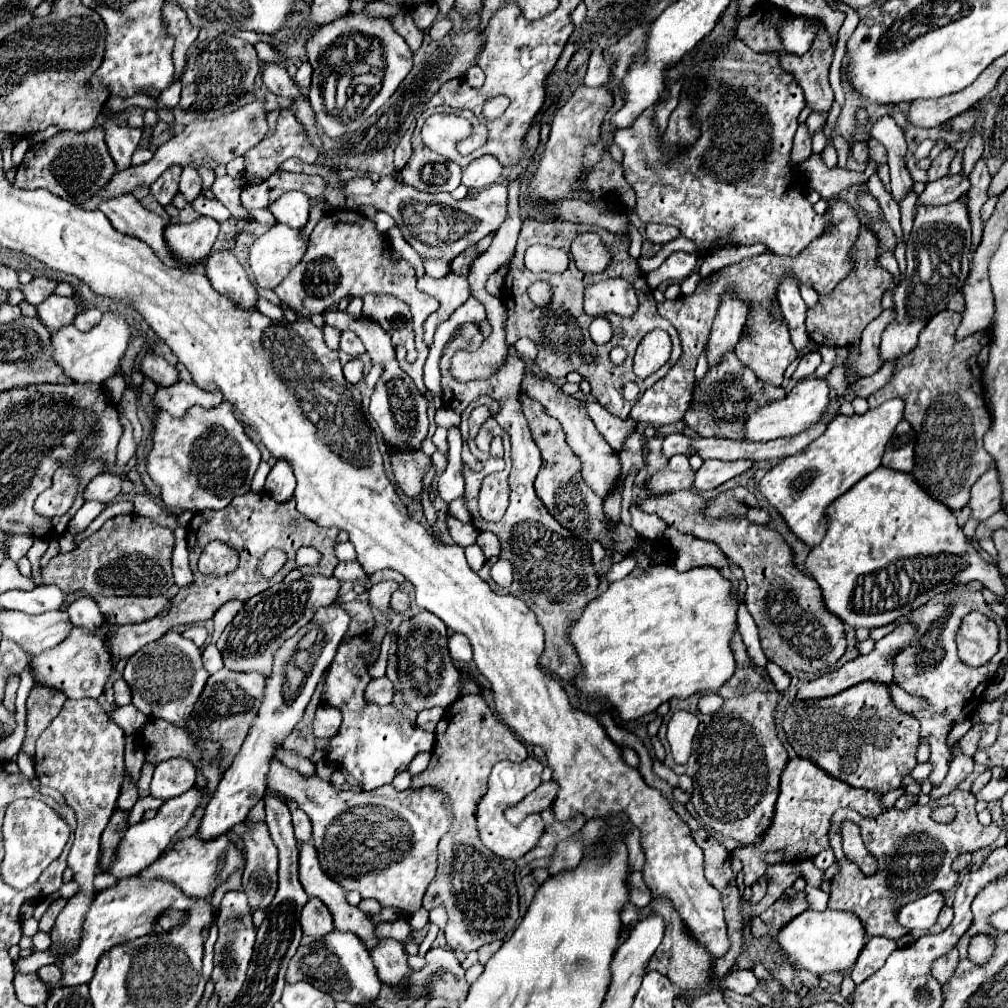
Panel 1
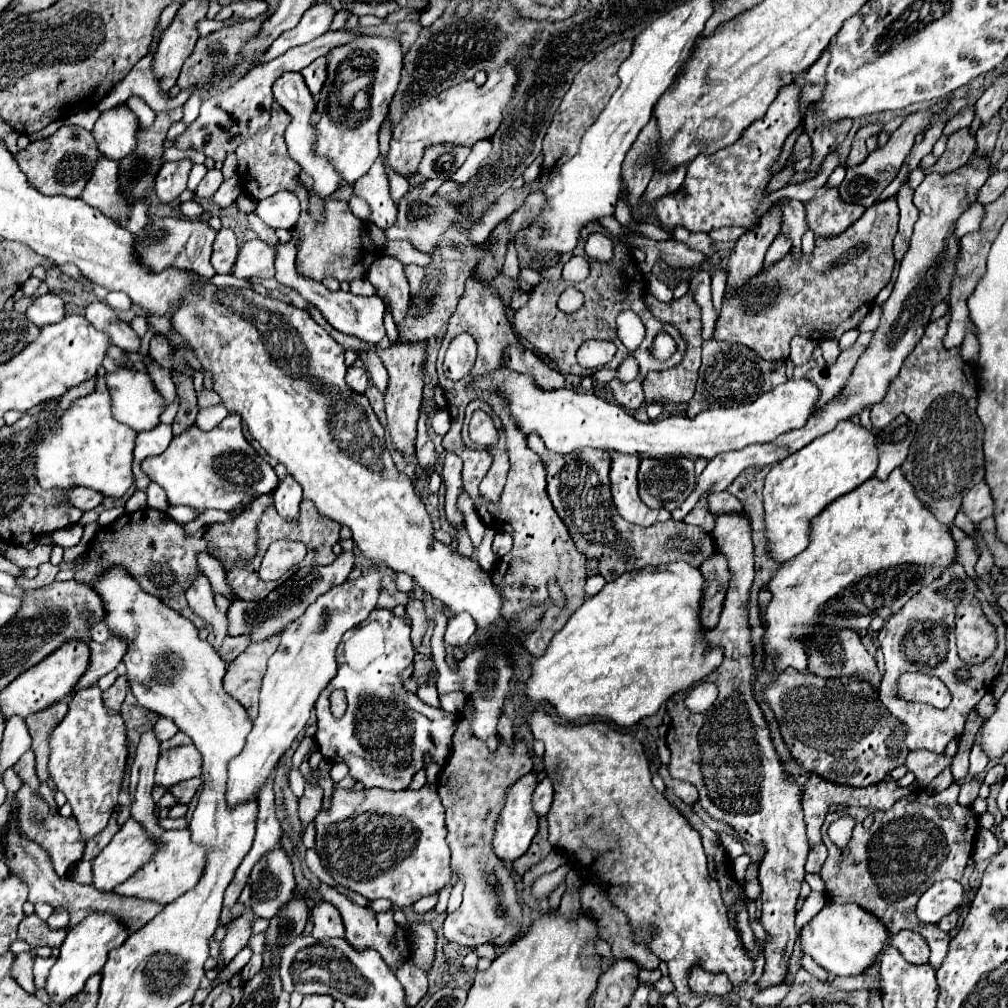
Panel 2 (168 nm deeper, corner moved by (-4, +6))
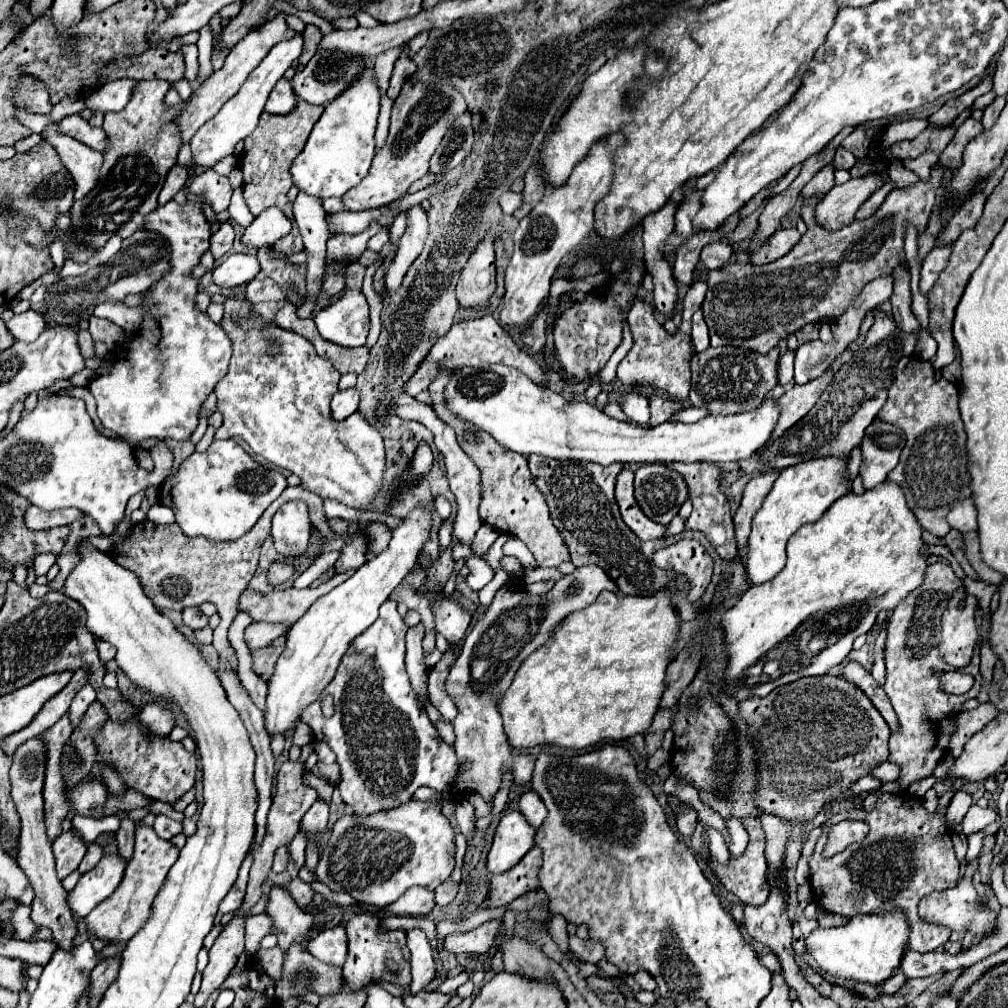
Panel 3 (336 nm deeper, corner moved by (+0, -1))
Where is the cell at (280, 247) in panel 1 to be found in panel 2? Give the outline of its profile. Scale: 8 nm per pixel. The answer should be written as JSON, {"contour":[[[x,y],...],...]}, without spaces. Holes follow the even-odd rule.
{"contour":[[[260,239],[246,241],[238,251],[236,263],[232,267],[232,275],[238,279],[274,277],[274,255],[276,255],[276,251],[272,249],[272,245],[268,245]]]}

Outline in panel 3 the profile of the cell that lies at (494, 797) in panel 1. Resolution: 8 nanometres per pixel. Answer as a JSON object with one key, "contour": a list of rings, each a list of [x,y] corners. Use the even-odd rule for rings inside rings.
{"contour":[[[520,812],[504,816],[496,828],[492,848],[488,852],[488,870],[502,874],[518,864],[518,860],[534,846],[536,830]]]}

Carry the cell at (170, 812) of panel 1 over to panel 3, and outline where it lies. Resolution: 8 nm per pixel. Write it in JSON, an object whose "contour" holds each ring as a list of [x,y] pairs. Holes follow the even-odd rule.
{"contour":[[[104,854],[102,860],[82,878],[68,894],[70,910],[78,916],[88,916],[102,900],[106,900],[120,884],[126,870],[126,860],[120,854]]]}

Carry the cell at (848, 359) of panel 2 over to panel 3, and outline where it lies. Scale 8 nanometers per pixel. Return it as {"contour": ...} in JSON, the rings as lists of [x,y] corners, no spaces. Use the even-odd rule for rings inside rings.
{"contour":[[[828,370],[824,372],[824,376],[804,384],[804,386],[794,386],[792,390],[788,390],[782,398],[780,398],[780,404],[782,404],[782,416],[772,432],[772,440],[776,440],[778,436],[782,436],[790,426],[794,426],[798,420],[802,420],[810,408],[818,402],[820,394],[826,390],[826,386],[832,382],[834,378],[834,372]]]}

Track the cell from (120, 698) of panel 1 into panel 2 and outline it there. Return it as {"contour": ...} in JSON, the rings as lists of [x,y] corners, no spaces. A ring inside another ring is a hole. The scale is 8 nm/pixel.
{"contour":[[[118,677],[118,681],[104,691],[104,707],[110,713],[120,713],[120,705],[126,695],[126,677]]]}

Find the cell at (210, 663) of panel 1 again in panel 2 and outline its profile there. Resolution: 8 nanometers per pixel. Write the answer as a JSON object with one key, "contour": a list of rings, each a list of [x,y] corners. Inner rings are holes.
{"contour":[[[240,635],[240,637],[230,637],[230,639],[226,639],[224,641],[224,645],[222,645],[222,649],[224,649],[224,653],[228,653],[228,655],[240,655],[240,653],[244,653],[244,649],[250,645],[250,637],[244,637],[244,635]]]}

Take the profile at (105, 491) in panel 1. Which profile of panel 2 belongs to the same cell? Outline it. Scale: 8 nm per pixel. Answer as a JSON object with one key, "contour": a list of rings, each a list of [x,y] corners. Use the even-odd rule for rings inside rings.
{"contour":[[[80,487],[80,489],[68,491],[66,499],[62,503],[68,503],[68,505],[80,509],[80,511],[90,511],[96,505],[100,505],[100,501],[102,501],[100,493],[94,493],[92,489],[86,489],[86,487]]]}

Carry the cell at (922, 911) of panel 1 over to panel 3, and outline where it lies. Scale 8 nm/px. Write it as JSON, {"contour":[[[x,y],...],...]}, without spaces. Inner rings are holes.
{"contour":[[[975,859],[967,864],[964,878],[954,888],[948,888],[948,890],[942,890],[942,892],[932,892],[932,894],[924,896],[924,900],[920,900],[920,910],[918,910],[920,918],[926,924],[944,926],[944,928],[950,928],[950,930],[956,930],[956,932],[972,932],[976,938],[986,936],[990,932],[990,928],[994,928],[996,914],[992,910],[978,906],[978,894],[972,886],[972,876],[977,870],[978,859]]]}

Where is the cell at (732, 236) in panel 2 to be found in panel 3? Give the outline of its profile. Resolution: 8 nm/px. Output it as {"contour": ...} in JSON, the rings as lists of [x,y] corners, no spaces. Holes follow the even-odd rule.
{"contour":[[[844,148],[836,150],[836,156],[834,156],[834,168],[836,170],[850,170],[854,164],[856,164],[856,158],[850,150],[844,150]]]}

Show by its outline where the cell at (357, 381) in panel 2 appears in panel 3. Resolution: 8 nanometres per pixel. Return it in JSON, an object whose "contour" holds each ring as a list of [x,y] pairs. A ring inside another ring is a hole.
{"contour":[[[356,388],[338,390],[332,400],[332,418],[336,420],[348,418],[358,410],[358,404],[360,404],[360,392]]]}

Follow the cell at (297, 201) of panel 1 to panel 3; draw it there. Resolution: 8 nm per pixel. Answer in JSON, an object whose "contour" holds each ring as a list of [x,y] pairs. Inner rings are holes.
{"contour":[[[272,206],[264,210],[260,216],[256,216],[254,222],[244,230],[242,242],[250,246],[252,250],[256,250],[258,246],[264,246],[264,244],[272,246],[276,240],[286,236],[290,230],[292,230],[290,218],[286,218],[280,208]]]}

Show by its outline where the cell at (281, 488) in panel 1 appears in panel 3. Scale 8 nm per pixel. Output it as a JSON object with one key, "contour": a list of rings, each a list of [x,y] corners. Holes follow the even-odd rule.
{"contour":[[[302,500],[282,504],[272,518],[272,538],[276,550],[286,558],[304,554],[310,544],[310,528],[312,522]]]}

